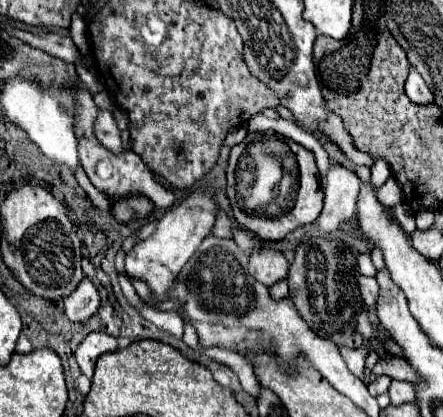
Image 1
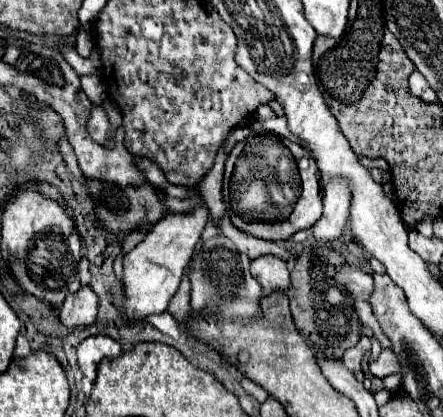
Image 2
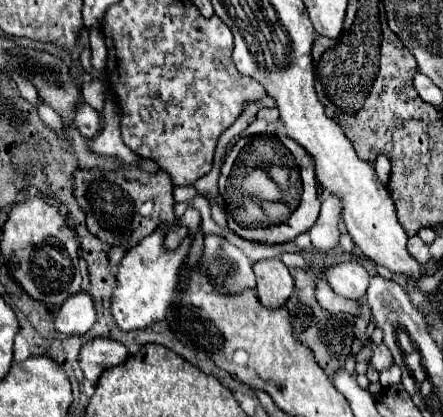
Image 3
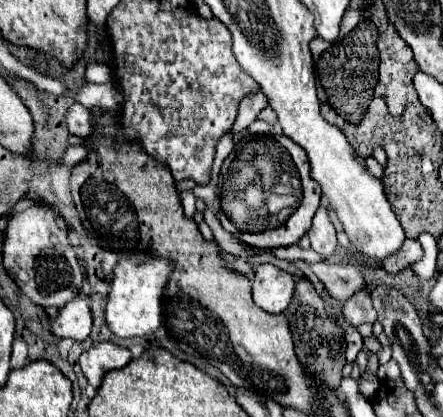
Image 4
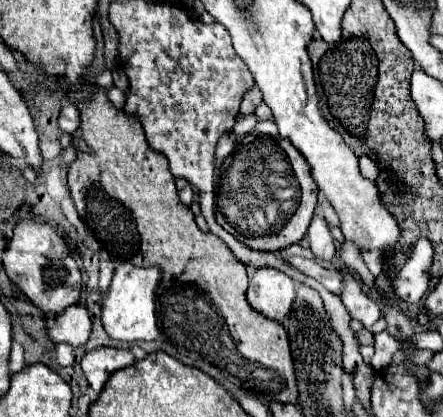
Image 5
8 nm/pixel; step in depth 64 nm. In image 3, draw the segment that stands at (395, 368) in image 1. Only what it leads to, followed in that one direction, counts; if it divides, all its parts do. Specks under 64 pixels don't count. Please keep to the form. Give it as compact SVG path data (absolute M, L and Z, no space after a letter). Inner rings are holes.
M368 342L366 344L374 354L372 354L372 360L370 360L370 364L374 364L376 366L376 370L380 372L382 368L388 368L390 364L392 364L392 356L390 356L390 352L388 352L388 348L380 342L380 344L374 344L374 342Z

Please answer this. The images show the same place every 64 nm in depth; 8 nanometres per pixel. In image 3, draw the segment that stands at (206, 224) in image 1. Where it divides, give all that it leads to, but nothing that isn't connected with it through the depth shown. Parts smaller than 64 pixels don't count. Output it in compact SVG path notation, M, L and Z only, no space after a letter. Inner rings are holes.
M189 208L184 212L184 216L180 218L182 226L188 226L190 236L188 240L184 240L184 244L176 250L176 252L168 252L162 246L164 240L164 232L162 228L158 228L154 234L146 236L138 246L134 246L118 264L116 270L116 288L112 292L112 306L110 312L114 316L116 326L122 332L132 332L132 330L146 330L152 328L156 322L166 318L166 312L172 304L172 298L176 294L176 286L178 286L178 274L180 274L180 266L184 262L184 256L190 248L190 242L194 240L194 234L200 226L200 213Z

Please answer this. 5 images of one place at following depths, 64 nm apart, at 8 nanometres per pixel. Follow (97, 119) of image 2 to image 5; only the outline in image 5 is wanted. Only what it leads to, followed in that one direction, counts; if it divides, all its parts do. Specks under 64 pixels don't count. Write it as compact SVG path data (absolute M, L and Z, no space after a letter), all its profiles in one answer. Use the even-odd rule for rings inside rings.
M64 102L62 104L62 112L58 116L60 130L68 132L68 134L74 134L76 128L78 128L78 124L80 124L80 112L78 112L78 108L74 104L70 104L70 102Z

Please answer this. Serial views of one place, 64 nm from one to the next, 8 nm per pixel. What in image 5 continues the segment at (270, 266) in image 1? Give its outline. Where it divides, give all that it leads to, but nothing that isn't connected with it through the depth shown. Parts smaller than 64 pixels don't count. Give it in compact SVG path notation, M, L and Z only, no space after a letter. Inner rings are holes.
M258 268L246 290L248 304L268 320L284 322L294 302L294 282L276 268Z

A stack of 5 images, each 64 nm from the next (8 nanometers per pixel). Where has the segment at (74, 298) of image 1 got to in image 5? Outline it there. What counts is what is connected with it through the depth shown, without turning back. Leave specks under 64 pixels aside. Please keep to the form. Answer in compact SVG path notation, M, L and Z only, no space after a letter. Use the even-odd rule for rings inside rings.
M74 304L72 308L66 308L60 316L56 316L54 326L48 330L48 336L54 344L70 344L70 346L84 346L90 336L90 316L84 306Z

